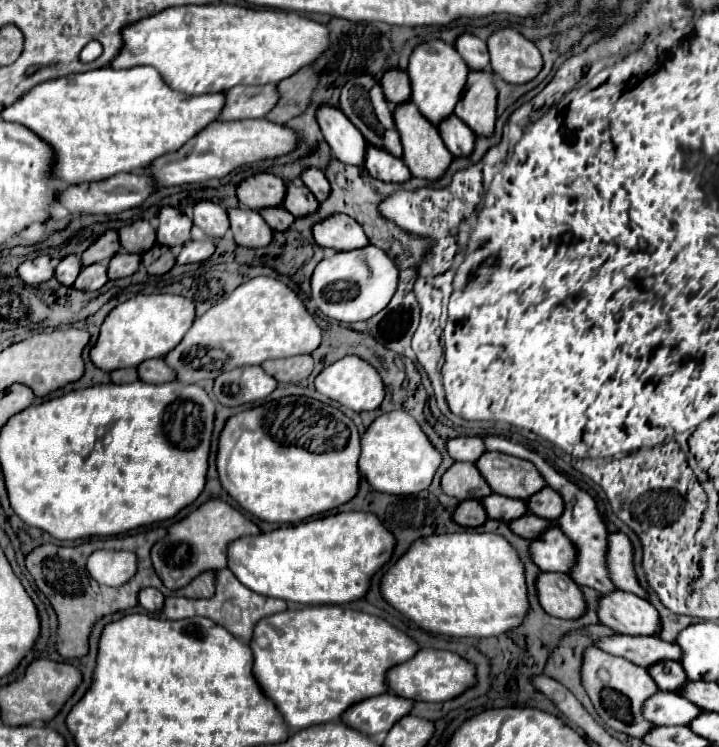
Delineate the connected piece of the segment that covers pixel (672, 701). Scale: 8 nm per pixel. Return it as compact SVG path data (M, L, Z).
M655 692L647 704L643 704L643 716L651 720L653 724L665 724L665 726L687 726L701 708L697 708L693 702L687 698L681 698L679 694L671 692Z

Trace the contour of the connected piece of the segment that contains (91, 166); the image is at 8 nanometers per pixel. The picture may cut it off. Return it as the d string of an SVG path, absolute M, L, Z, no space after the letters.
M137 66L129 70L99 68L89 72L79 72L55 80L45 80L25 92L15 104L3 108L1 118L9 122L19 122L41 140L51 144L55 152L55 164L51 176L65 184L81 184L93 180L105 180L119 172L143 172L157 156L181 148L199 130L211 124L223 108L223 92L189 96L171 90L161 74L151 66Z

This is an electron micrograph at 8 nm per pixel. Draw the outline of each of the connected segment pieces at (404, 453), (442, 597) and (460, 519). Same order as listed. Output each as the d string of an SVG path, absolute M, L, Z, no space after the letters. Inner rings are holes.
M403 410L381 414L361 436L359 472L377 492L387 492L387 494L421 492L431 484L439 464L441 464L441 454L431 446L419 424L415 422L415 418Z
M457 532L417 538L381 576L381 596L421 630L457 636L499 636L521 624L527 612L523 564L499 534Z
M463 500L453 512L453 520L467 528L477 528L487 520L487 512L479 500Z

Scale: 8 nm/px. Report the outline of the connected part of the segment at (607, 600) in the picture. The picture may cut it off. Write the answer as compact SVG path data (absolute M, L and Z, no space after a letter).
M615 590L599 598L597 618L619 634L653 636L659 632L657 610L645 598L623 590Z

